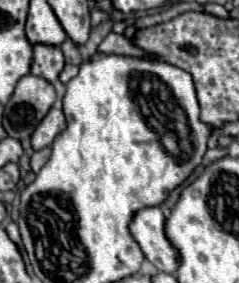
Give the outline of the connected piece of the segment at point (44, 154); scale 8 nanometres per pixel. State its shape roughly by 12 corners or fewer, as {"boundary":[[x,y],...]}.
{"boundary":[[51,147],[39,149],[31,155],[33,173],[47,163]]}

